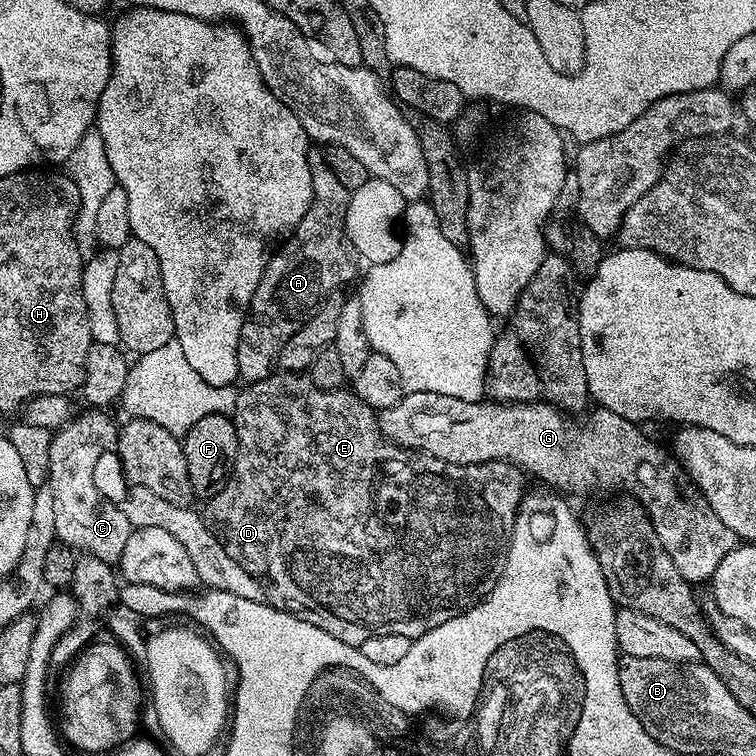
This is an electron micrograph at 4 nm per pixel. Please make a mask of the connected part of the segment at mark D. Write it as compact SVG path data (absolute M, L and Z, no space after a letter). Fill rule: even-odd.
M273 374L241 388L236 396L234 411L236 461L232 463L232 474L225 482L224 489L207 501L206 519L208 527L224 543L230 558L237 560L242 570L246 570L246 574L253 576L264 587L265 597L275 607L318 626L318 630L326 630L326 634L334 634L338 642L359 646L371 636L378 635L405 635L413 641L417 636L434 630L434 626L442 626L442 622L450 622L450 618L479 604L490 594L490 590L494 590L506 552L506 537L526 495L526 476L520 468L505 460L492 460L489 464L456 464L456 480L444 480L444 460L439 460L437 464L432 464L432 472L420 472L420 464L416 464L416 468L412 468L412 480L392 480L392 484L380 484L376 492L364 492L364 488L360 488L360 492L356 492L356 488L340 488L340 480L328 472L328 464L320 460L320 452L316 452L316 448L312 448L312 440L304 436L304 396L325 396L328 389L315 387L304 374Z

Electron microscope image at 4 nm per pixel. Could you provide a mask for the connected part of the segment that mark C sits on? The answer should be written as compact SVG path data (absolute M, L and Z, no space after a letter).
M104 410L81 411L55 429L50 446L46 488L53 494L56 539L73 550L96 556L108 565L115 565L132 531L123 507L116 502L102 502L98 486L94 484L94 466L104 452L115 445L118 424Z

